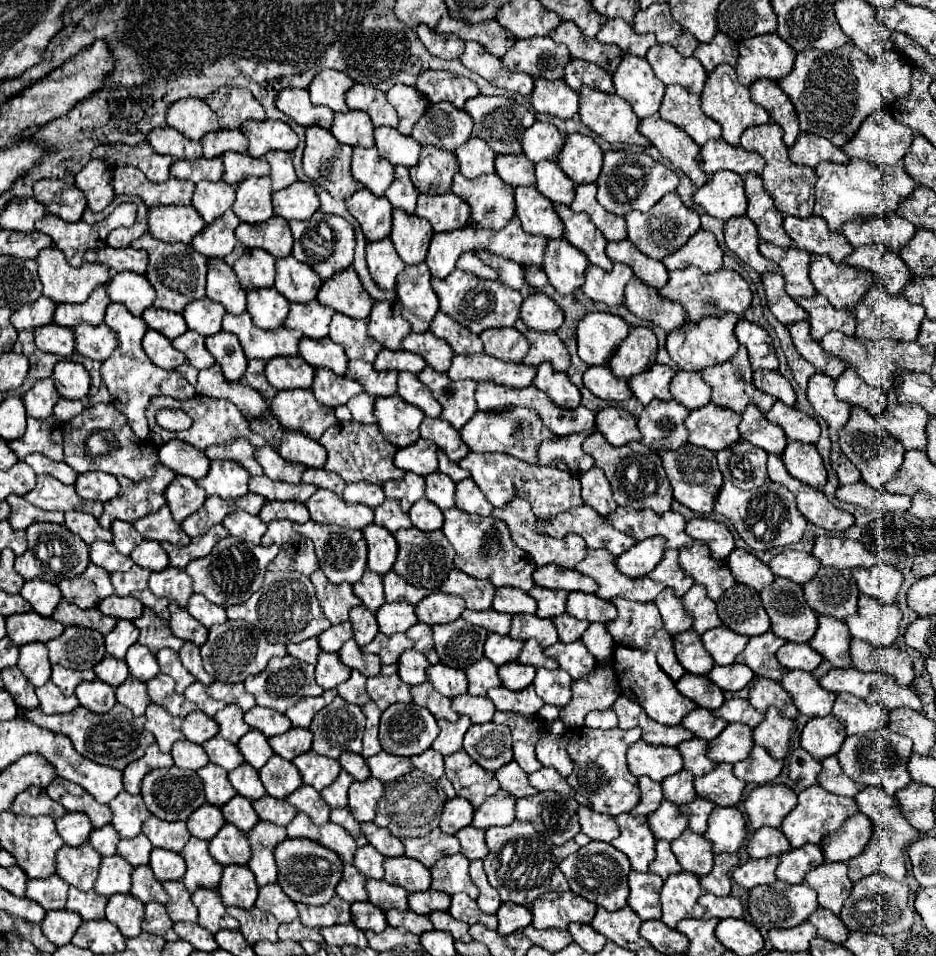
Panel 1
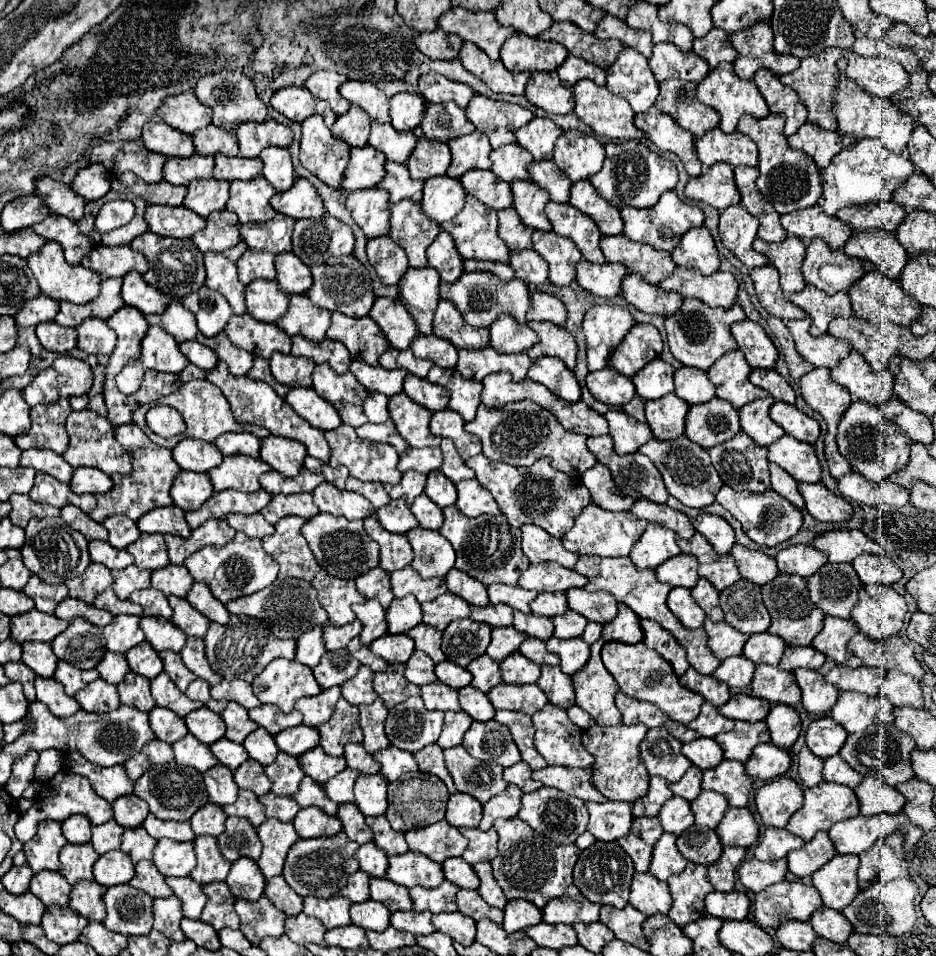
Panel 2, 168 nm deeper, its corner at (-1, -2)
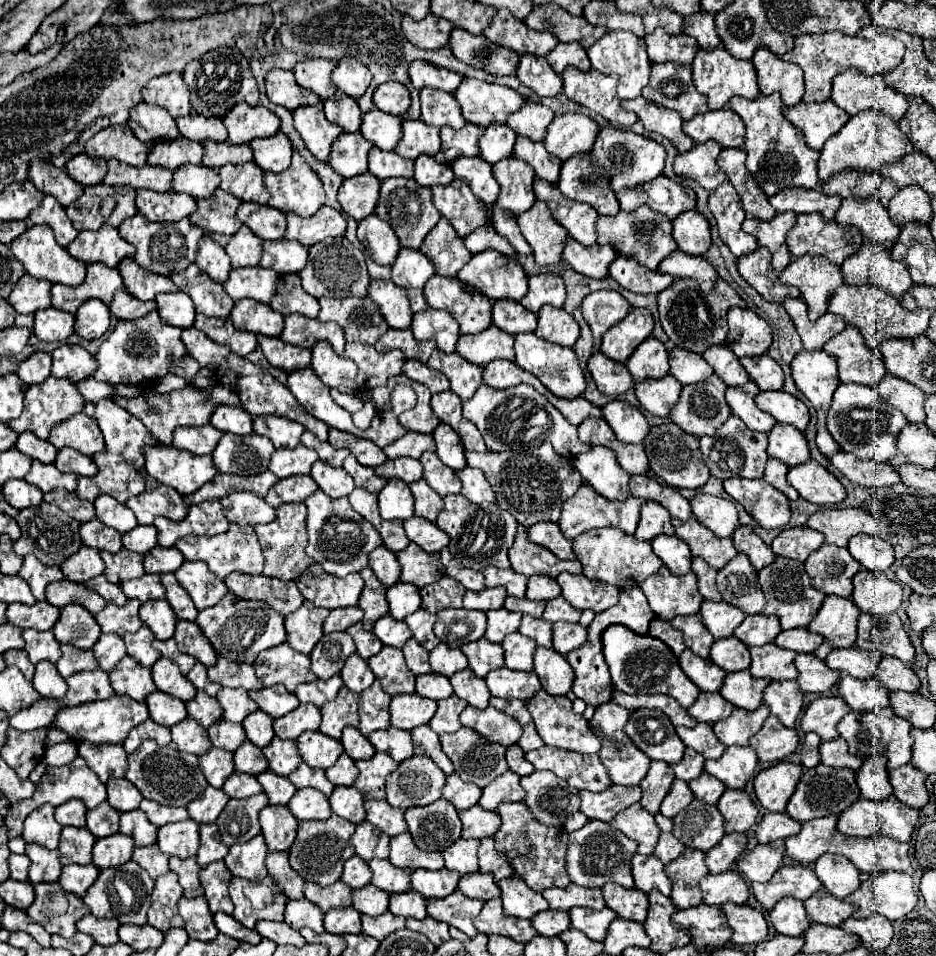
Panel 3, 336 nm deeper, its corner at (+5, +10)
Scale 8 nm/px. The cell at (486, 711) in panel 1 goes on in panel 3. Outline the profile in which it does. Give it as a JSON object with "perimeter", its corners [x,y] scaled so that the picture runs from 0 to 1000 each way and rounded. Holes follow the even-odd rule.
{"perimeter":[[[496,699],[487,705],[483,705],[481,713],[485,718],[485,726],[496,730],[506,741],[519,741],[521,738],[524,724],[519,720],[519,713],[517,713],[517,709],[506,707],[506,703],[502,699]]]}

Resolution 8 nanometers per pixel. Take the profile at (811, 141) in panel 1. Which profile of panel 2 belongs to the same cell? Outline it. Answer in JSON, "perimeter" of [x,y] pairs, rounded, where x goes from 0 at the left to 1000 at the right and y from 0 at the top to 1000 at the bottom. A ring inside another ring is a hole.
{"perimeter":[[[861,128],[850,140],[846,140],[842,144],[844,155],[865,163],[876,178],[882,176],[895,159],[910,153],[912,149],[915,146],[910,142],[897,142],[895,138],[885,138],[885,136],[872,134],[865,128]]]}

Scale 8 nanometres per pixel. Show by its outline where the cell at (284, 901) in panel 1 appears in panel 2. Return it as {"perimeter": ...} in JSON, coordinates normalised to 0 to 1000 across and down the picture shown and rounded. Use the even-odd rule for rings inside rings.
{"perimeter":[[[293,916],[284,923],[282,937],[306,958],[316,958],[323,954],[323,939],[306,925],[301,916]]]}

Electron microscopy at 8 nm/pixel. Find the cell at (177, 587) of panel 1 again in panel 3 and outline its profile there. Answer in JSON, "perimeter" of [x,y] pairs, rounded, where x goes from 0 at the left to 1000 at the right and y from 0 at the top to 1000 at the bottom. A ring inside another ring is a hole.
{"perimeter":[[[165,571],[154,582],[154,596],[160,600],[173,600],[173,598],[188,598],[197,588],[197,582],[190,577],[190,573],[173,573]]]}

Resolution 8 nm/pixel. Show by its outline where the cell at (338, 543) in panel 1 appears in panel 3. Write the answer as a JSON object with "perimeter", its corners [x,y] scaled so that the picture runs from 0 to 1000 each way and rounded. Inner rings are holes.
{"perimeter":[[[338,513],[325,523],[329,529],[329,571],[327,579],[335,584],[355,603],[368,605],[374,598],[385,598],[393,592],[393,579],[408,571],[408,563],[400,556],[400,550],[391,546],[382,536],[374,531],[372,521],[353,521],[344,513]]]}

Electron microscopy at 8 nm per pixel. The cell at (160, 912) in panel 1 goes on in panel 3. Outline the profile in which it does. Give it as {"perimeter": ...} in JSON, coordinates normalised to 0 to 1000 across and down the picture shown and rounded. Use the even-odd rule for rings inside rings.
{"perimeter":[[[179,912],[167,921],[162,931],[162,948],[158,952],[158,967],[177,975],[186,969],[197,969],[194,958],[190,956],[190,941],[194,939],[194,927],[186,912]]]}

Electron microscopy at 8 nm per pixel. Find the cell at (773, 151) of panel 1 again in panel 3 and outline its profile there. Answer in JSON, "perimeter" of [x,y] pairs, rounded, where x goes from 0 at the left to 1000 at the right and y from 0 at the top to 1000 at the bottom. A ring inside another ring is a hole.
{"perimeter":[[[831,96],[823,100],[810,100],[806,105],[784,100],[780,103],[780,113],[793,123],[797,132],[795,142],[795,155],[799,159],[797,176],[808,186],[810,195],[821,203],[827,205],[829,201],[838,197],[872,197],[874,195],[874,157],[868,157],[861,153],[859,142],[848,134],[848,130],[842,130],[835,119],[835,105]]]}

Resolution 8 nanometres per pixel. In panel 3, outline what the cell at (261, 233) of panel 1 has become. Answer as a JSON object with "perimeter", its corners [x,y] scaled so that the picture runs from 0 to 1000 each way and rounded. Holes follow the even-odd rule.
{"perimeter":[[[259,211],[254,218],[254,230],[280,249],[280,251],[299,251],[306,243],[306,226],[291,218],[271,211]]]}

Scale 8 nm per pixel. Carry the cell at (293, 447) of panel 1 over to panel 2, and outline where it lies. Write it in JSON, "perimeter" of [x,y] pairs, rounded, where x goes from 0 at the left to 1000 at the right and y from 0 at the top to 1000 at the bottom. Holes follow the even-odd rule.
{"perimeter":[[[237,377],[231,381],[229,387],[224,387],[220,391],[220,397],[226,400],[226,402],[231,402],[239,410],[239,414],[241,414],[246,427],[248,427],[248,433],[252,435],[252,441],[256,441],[256,444],[276,444],[276,446],[286,448],[293,456],[303,456],[303,458],[310,458],[310,460],[318,460],[318,462],[323,462],[327,467],[327,471],[329,471],[331,477],[340,479],[344,485],[350,485],[350,481],[353,481],[353,469],[350,469],[350,462],[346,458],[346,452],[340,450],[340,448],[335,448],[335,446],[331,446],[325,437],[321,437],[306,423],[306,418],[299,416],[291,408],[291,404],[286,404],[280,397],[269,397],[265,393],[248,393],[244,389],[244,383]]]}

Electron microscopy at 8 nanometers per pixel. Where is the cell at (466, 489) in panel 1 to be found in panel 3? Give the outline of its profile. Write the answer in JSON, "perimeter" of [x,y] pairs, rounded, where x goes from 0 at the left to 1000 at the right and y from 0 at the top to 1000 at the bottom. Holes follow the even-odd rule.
{"perimeter":[[[496,490],[491,494],[487,494],[487,498],[494,504],[494,519],[500,521],[504,527],[515,527],[515,525],[528,525],[528,515],[521,506],[521,502],[517,500],[515,494],[511,494],[509,490]]]}

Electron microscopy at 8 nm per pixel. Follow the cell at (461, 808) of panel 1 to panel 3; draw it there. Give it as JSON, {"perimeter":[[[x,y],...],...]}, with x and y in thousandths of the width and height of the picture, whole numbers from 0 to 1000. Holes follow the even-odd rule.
{"perimeter":[[[483,808],[476,816],[476,822],[472,824],[472,833],[487,843],[487,847],[500,847],[506,841],[511,841],[515,826],[509,820],[494,818],[487,808]]]}

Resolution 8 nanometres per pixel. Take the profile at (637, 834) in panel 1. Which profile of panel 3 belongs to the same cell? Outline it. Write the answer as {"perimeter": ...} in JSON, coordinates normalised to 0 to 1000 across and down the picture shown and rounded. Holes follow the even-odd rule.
{"perimeter":[[[675,841],[673,845],[667,845],[652,858],[652,864],[667,870],[671,877],[682,881],[684,893],[697,893],[705,874],[705,866],[701,866],[699,854],[690,849],[684,841]]]}

